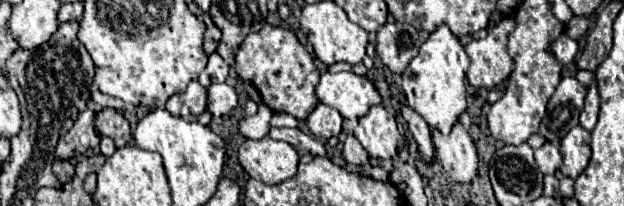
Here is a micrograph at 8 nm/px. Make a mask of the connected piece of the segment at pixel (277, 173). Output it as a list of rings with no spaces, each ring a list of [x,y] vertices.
[[[266,135],[258,141],[246,139],[238,149],[238,161],[252,179],[278,185],[296,175],[298,153],[292,145]]]

